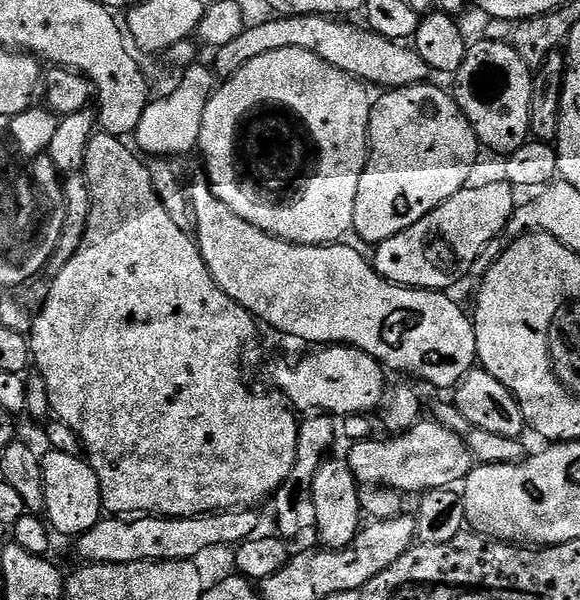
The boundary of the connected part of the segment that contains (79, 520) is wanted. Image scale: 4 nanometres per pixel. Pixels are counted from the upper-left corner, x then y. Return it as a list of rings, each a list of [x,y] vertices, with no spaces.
[[[50,449],[48,453],[41,460],[45,489],[44,517],[56,533],[58,530],[73,540],[95,528],[95,524],[103,517],[99,476],[95,476],[84,457],[54,449]]]

